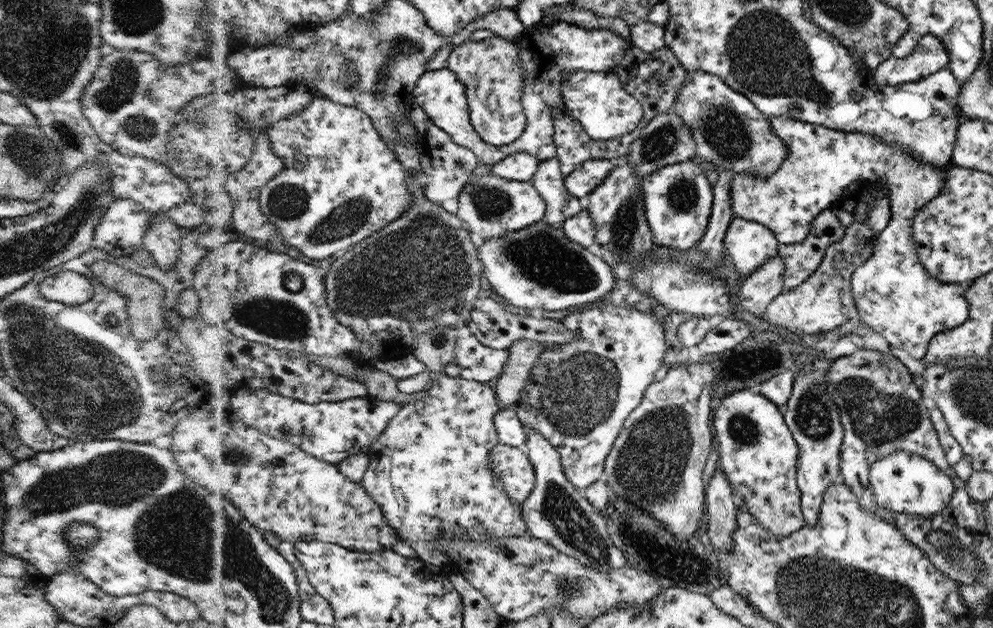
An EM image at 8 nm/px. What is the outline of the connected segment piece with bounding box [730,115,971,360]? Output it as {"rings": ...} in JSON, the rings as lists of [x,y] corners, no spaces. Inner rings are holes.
{"rings":[[[771,115],[768,116],[768,120],[771,122],[772,132],[775,132],[785,143],[788,153],[780,167],[769,176],[760,177],[745,171],[733,174],[730,183],[730,205],[734,216],[762,224],[774,234],[779,245],[793,244],[805,238],[813,216],[831,208],[849,184],[859,179],[870,182],[882,180],[890,198],[888,201],[891,204],[891,220],[883,230],[878,232],[875,246],[867,260],[851,273],[850,291],[856,306],[855,314],[863,324],[875,333],[879,333],[890,347],[904,350],[909,353],[909,356],[920,360],[932,336],[963,324],[968,317],[969,304],[965,300],[965,292],[971,282],[941,284],[933,280],[934,278],[931,278],[920,263],[916,242],[912,235],[912,219],[917,211],[940,194],[946,180],[946,172],[942,167],[920,163],[911,153],[901,151],[901,148],[885,146],[879,138],[869,134],[843,132],[786,116]]]}

